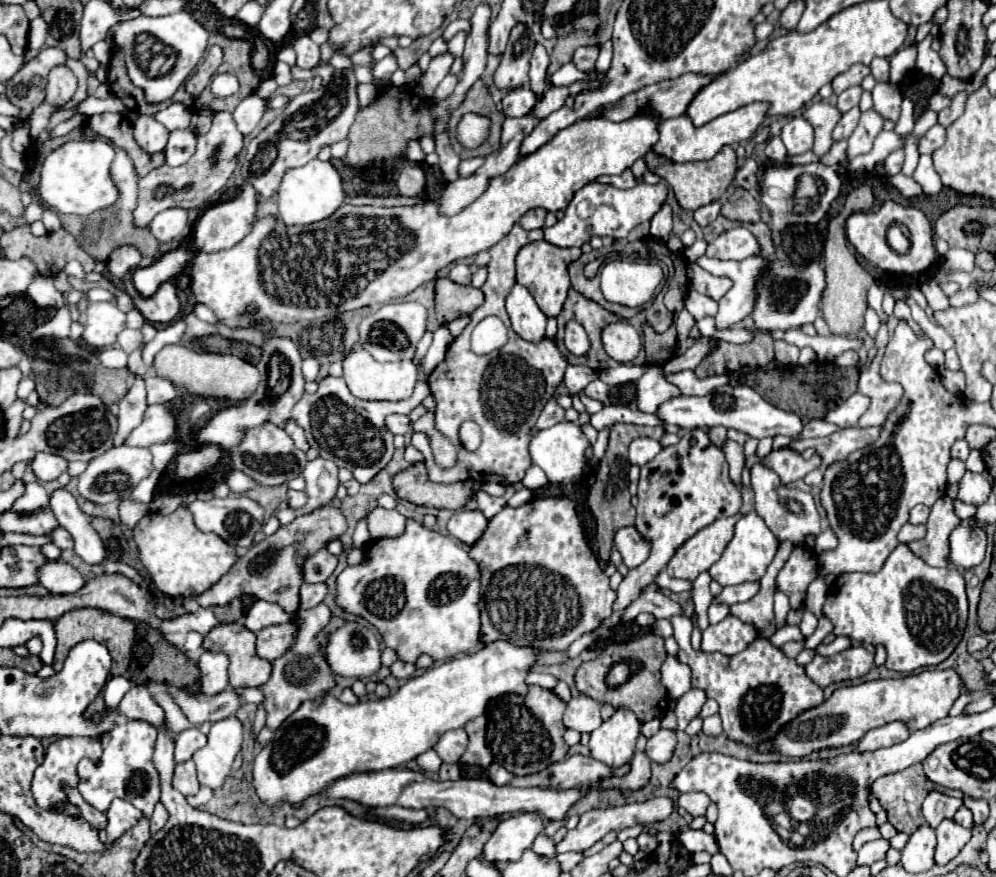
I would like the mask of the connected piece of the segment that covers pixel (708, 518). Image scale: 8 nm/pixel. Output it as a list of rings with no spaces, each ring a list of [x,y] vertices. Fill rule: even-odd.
[[[693,429],[689,435],[679,434],[679,437],[681,441],[677,445],[661,449],[653,461],[641,467],[635,529],[645,541],[649,541],[651,553],[643,565],[631,569],[629,575],[625,575],[617,589],[613,615],[597,627],[597,633],[605,633],[621,619],[625,607],[639,597],[643,587],[653,583],[655,575],[665,569],[667,561],[689,537],[721,517],[739,515],[741,489],[729,479],[729,465],[723,451],[711,443],[707,431],[703,429]]]

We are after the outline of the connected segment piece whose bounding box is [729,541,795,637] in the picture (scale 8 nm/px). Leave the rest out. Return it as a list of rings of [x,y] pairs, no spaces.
[[[783,541],[779,545],[779,551],[773,559],[773,563],[767,567],[767,573],[761,577],[760,590],[751,601],[745,603],[735,603],[731,605],[731,613],[735,617],[739,617],[743,623],[751,623],[755,625],[757,633],[761,637],[771,637],[771,633],[777,631],[775,625],[775,613],[773,613],[773,596],[776,591],[776,577],[778,572],[785,565],[787,557],[793,551],[793,543],[791,541]]]

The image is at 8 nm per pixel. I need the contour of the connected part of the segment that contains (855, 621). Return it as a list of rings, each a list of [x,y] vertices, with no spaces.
[[[899,545],[891,557],[885,561],[881,573],[847,573],[835,579],[835,585],[827,591],[827,601],[823,607],[825,617],[831,619],[835,627],[835,635],[849,637],[859,643],[885,645],[887,661],[885,667],[901,673],[911,673],[919,667],[939,665],[945,661],[953,649],[959,645],[965,623],[967,623],[967,595],[965,581],[959,569],[935,569],[925,561],[915,557],[907,545]]]

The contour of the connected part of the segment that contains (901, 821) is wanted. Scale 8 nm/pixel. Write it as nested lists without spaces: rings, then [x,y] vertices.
[[[921,763],[917,765],[911,765],[903,771],[897,771],[897,773],[889,773],[889,775],[883,775],[879,777],[873,787],[871,787],[871,793],[881,801],[883,809],[889,813],[889,823],[897,829],[897,831],[907,831],[909,835],[925,823],[923,815],[921,815],[921,803],[925,799],[925,795],[931,791],[931,789],[937,789],[935,783],[931,783],[925,775],[923,775],[923,767]]]

